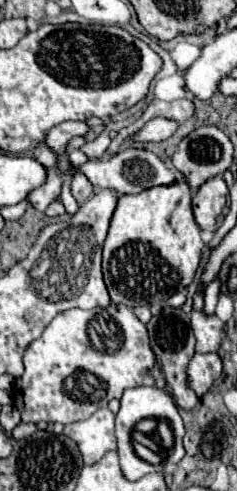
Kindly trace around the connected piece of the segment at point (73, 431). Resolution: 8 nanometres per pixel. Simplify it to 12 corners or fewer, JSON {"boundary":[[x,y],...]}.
{"boundary":[[115,415],[65,425],[87,465],[117,449]]}

